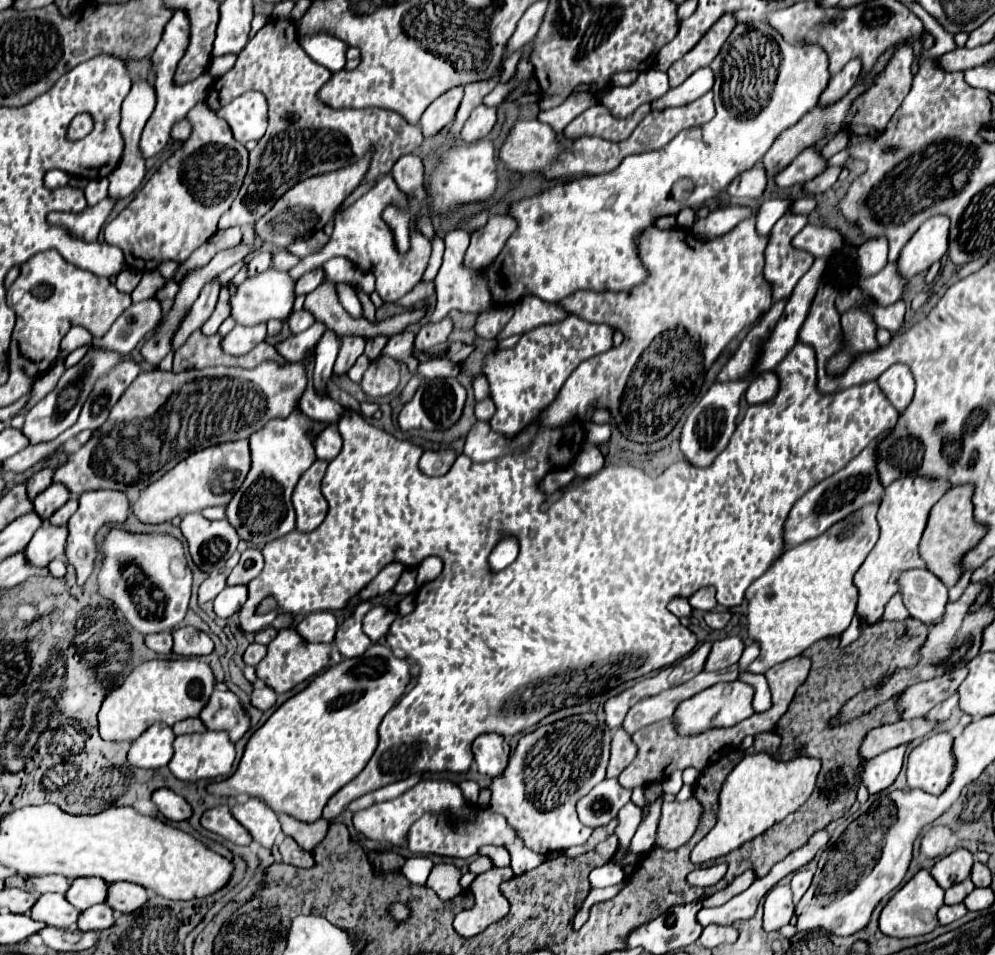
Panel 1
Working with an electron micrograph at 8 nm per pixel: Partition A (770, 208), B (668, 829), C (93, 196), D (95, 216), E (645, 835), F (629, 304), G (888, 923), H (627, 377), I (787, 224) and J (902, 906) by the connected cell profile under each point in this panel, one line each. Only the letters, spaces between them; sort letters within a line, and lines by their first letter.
A
B
C
D
E
F H
G J
I

